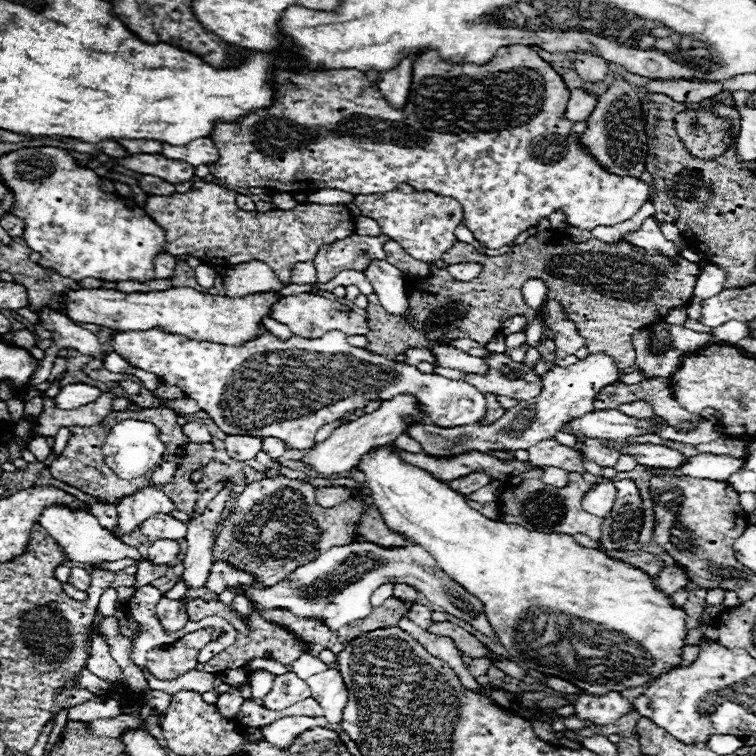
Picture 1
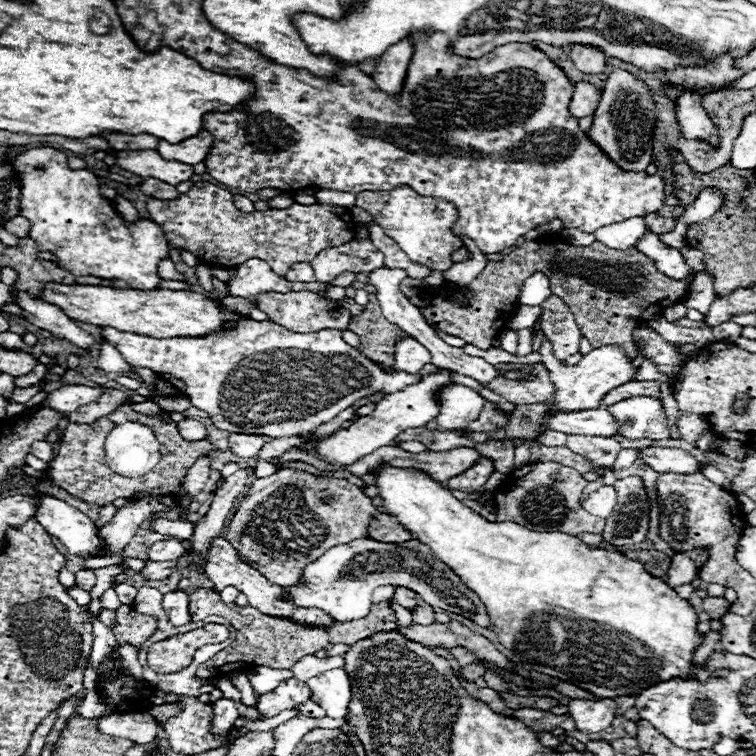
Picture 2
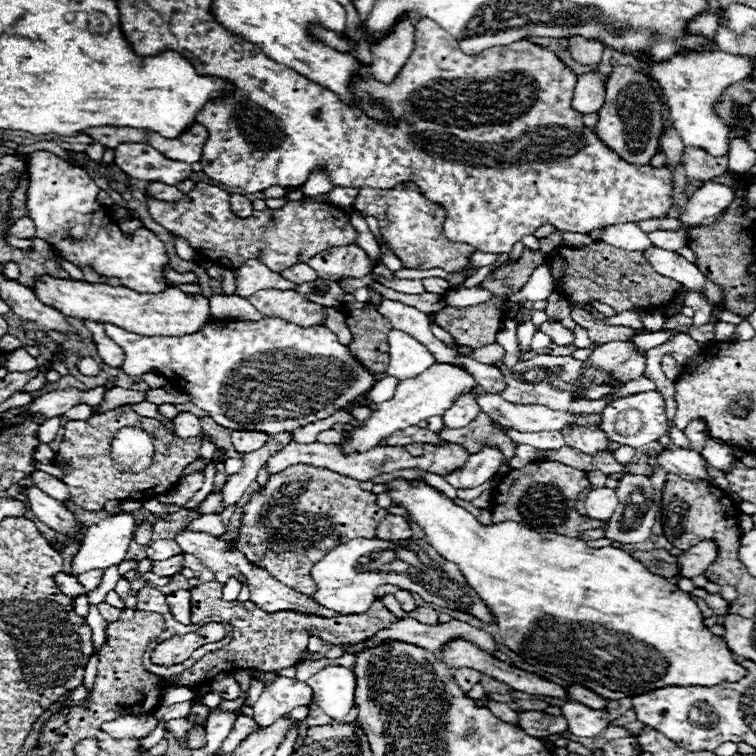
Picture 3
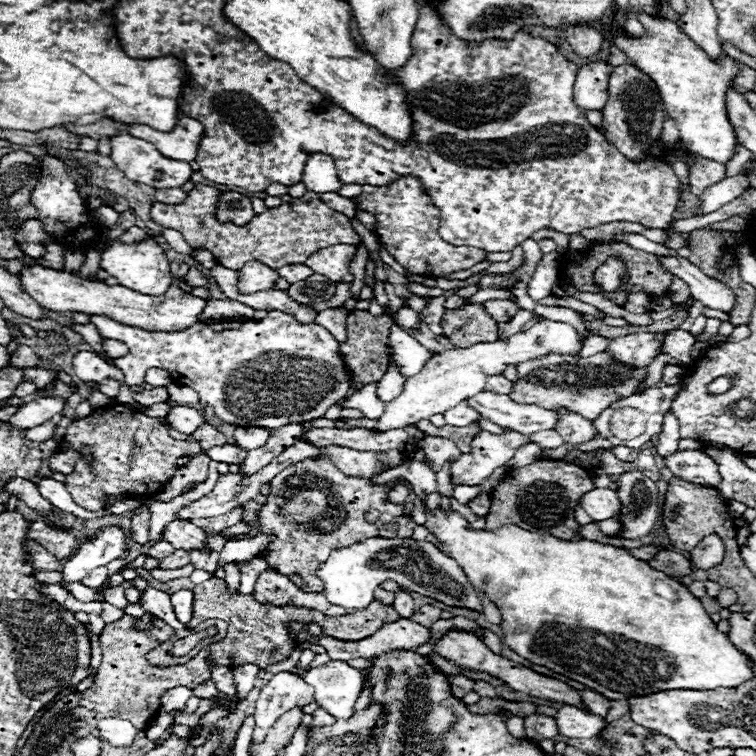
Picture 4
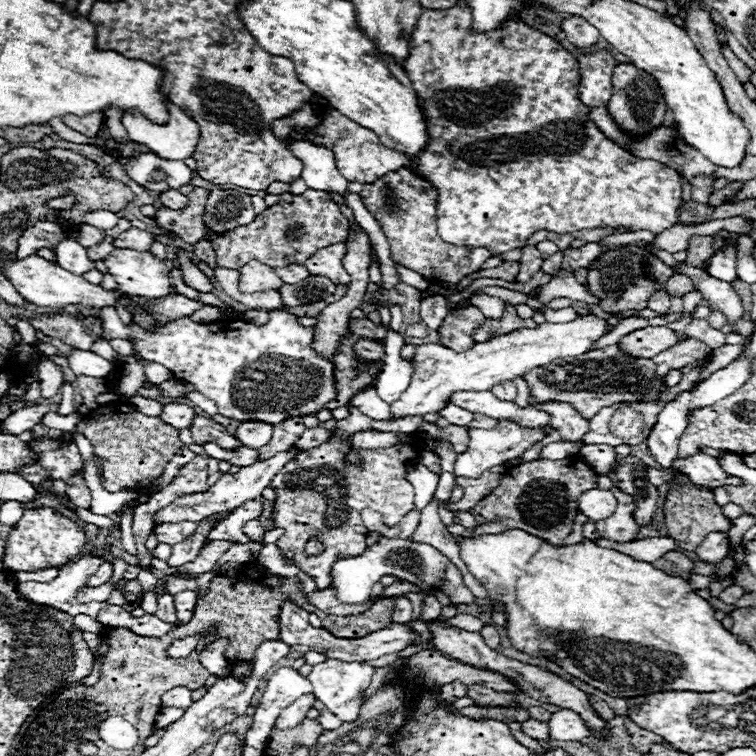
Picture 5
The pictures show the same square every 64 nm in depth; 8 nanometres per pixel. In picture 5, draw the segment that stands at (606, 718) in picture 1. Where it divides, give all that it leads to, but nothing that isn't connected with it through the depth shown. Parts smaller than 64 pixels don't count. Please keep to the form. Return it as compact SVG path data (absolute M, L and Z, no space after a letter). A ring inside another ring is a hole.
M562 708L550 718L550 738L552 740L584 740L590 736L590 728L574 710Z

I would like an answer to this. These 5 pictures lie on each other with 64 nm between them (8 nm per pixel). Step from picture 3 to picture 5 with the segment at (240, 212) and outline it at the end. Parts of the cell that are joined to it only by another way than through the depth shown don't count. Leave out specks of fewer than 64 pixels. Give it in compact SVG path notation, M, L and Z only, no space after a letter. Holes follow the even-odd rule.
M212 190L206 202L204 222L216 234L226 230L250 224L256 212L252 210L252 202L248 194L240 194L236 190Z

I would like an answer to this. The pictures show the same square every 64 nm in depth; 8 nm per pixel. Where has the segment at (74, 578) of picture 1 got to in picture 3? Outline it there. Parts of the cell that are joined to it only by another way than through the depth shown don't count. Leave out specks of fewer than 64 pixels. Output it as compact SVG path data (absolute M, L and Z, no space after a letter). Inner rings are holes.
M90 570L88 574L80 574L78 582L90 592L90 590L94 590L100 584L100 578L102 578L102 570Z

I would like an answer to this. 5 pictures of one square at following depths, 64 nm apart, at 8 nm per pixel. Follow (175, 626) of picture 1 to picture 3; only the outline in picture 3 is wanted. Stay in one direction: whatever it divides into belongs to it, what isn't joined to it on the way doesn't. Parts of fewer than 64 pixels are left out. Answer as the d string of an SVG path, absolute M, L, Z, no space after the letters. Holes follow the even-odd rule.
M176 590L166 596L166 602L180 624L190 624L190 590Z

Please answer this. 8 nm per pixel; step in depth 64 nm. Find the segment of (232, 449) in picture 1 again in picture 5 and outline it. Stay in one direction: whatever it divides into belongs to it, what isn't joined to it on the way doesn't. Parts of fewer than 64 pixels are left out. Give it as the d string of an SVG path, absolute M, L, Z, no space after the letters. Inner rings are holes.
M242 422L236 430L236 438L242 442L242 446L248 448L266 446L270 436L272 436L272 426L264 422Z

